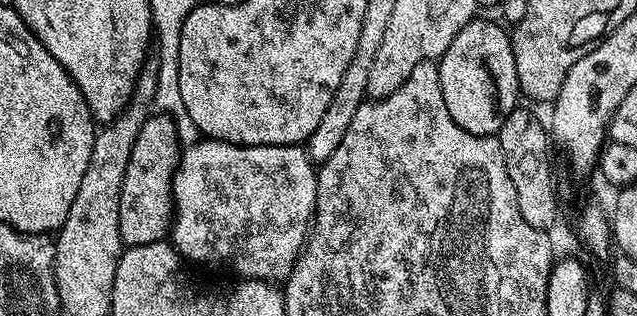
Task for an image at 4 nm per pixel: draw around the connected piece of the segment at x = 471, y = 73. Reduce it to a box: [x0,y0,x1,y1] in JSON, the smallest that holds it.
[437,17,519,136]

